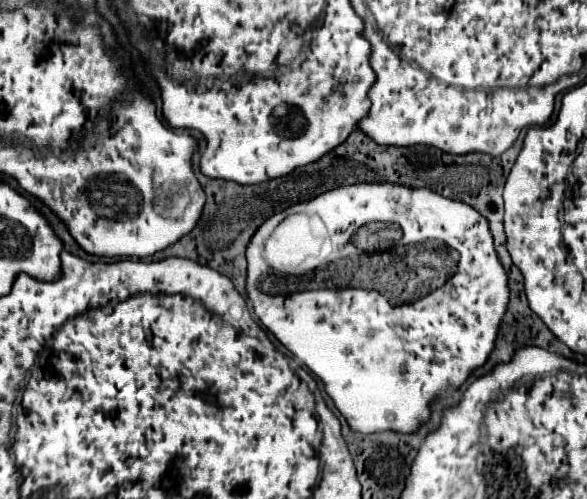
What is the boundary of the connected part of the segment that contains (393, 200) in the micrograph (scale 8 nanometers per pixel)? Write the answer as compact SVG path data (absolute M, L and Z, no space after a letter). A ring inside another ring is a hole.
M393 182L343 184L319 194L317 198L291 206L297 206L297 214L311 220L311 226L307 226L307 238L299 240L301 244L297 242L297 266L291 266L291 272L277 272L263 260L263 242L285 218L285 212L283 216L277 212L267 218L247 244L245 292L255 308L255 316L295 358L321 378L325 392L353 432L377 434L391 430L399 434L415 434L431 420L431 404L459 390L467 382L469 374L475 368L481 368L495 350L495 340L509 306L509 276L495 252L487 218L473 206L445 198L429 188L411 188ZM367 222L395 222L403 230L403 246L415 244L413 256L409 254L409 258L403 258L407 264L405 270L401 270L401 278L409 278L405 292L401 284L397 286L397 296L393 296L407 298L401 304L397 302L391 306L391 302L381 302L377 292L341 292L311 284L315 270L349 256L351 236Z

